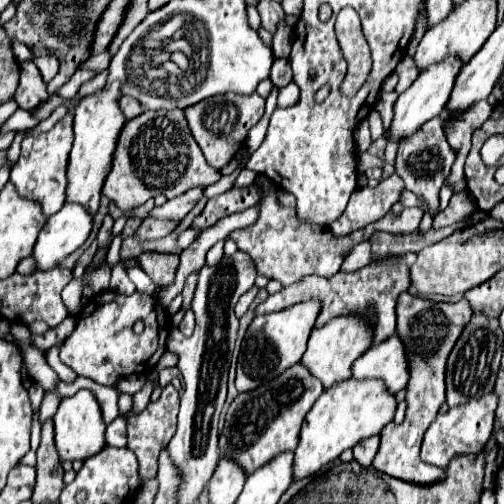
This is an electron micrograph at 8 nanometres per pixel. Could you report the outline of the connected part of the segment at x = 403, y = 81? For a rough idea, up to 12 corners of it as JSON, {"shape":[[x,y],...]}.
{"shape":[[403,56],[395,72],[395,92],[409,88],[420,73],[413,58]]}

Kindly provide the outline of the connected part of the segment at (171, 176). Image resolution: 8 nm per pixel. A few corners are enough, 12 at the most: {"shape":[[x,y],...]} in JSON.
{"shape":[[183,110],[125,124],[103,194],[131,212],[215,184]]}

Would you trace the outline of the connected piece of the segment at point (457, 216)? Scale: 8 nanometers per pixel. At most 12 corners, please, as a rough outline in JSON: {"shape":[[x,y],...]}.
{"shape":[[469,192],[453,194],[433,218],[433,228],[463,220],[475,210]]}

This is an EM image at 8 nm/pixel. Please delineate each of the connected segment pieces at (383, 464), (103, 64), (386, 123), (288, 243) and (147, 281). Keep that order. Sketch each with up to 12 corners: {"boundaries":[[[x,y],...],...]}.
{"boundaries":[[[397,300],[411,360],[407,416],[381,430],[373,468],[445,480],[419,448],[445,402],[445,362],[471,318],[461,302]],[[111,54],[91,56],[81,68],[101,72],[109,66]],[[395,92],[381,94],[375,110],[383,118],[383,130],[391,126]],[[277,202],[229,238],[259,276],[291,286],[333,276],[343,252],[379,230],[411,234],[423,212],[403,208],[349,236],[299,220]],[[139,267],[127,269],[139,292],[155,294],[156,286]]]}

